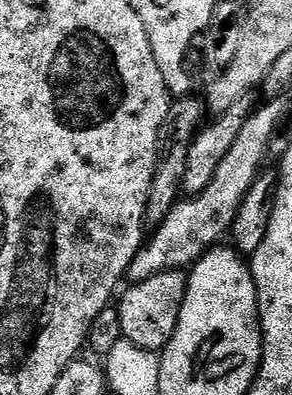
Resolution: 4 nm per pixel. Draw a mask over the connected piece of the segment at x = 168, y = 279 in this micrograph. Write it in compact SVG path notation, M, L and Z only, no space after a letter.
M180 269L163 271L147 278L146 281L132 283L119 296L117 310L121 336L144 350L161 352L169 343L170 337L180 316L181 301L185 297L187 274Z

